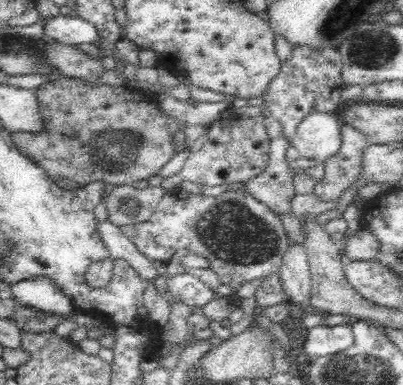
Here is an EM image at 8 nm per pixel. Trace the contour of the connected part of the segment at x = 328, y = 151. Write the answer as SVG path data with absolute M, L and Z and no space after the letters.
M309 112L297 124L297 129L290 145L298 150L301 158L318 159L318 161L324 162L324 159L334 156L341 147L341 127L339 121L338 117L330 114L330 112Z

